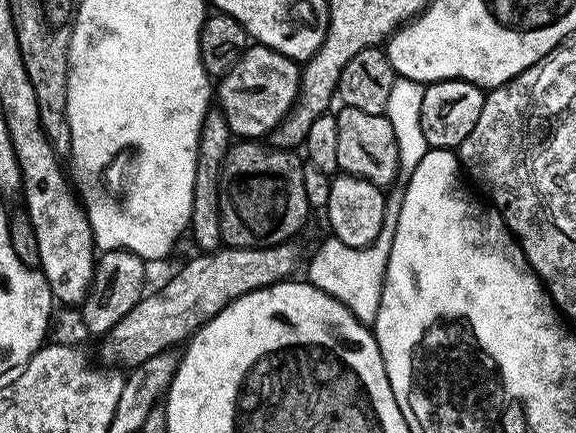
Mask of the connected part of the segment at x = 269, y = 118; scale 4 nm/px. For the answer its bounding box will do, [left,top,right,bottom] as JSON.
[214,43,301,138]

